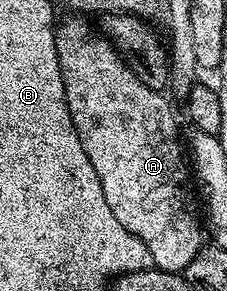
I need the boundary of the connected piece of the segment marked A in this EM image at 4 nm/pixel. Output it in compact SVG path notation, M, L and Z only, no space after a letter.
M67 17L55 28L55 48L59 68L63 70L65 101L69 117L73 117L77 137L81 137L81 149L85 149L85 157L89 157L93 169L97 169L97 181L101 181L101 193L105 193L105 201L109 201L113 217L117 217L126 231L143 242L151 255L151 263L163 271L186 272L189 261L193 261L205 246L205 231L203 227L199 228L201 215L199 211L195 212L191 195L187 192L189 167L185 162L184 144L179 144L175 115L160 92L150 91L135 76L110 38L95 39L87 23L90 22L83 17Z

